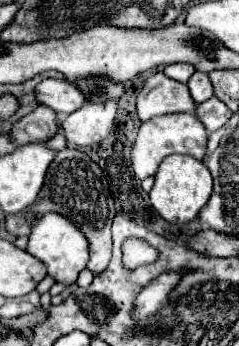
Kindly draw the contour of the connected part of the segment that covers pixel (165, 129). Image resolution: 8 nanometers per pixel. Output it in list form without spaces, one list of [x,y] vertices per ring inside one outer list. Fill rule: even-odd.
[[[172,113],[172,115],[154,117],[154,119],[142,123],[138,137],[134,141],[134,153],[132,153],[134,173],[138,179],[152,177],[152,175],[156,175],[162,159],[168,155],[174,155],[174,153],[190,155],[190,157],[202,161],[202,157],[206,155],[206,141],[208,141],[208,133],[206,133],[204,125],[198,121],[198,117],[192,113]]]

